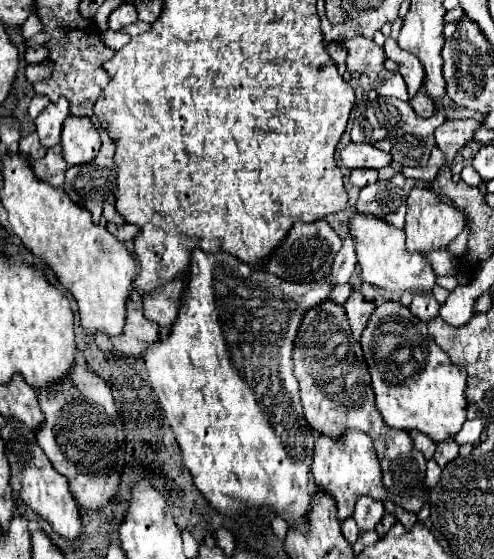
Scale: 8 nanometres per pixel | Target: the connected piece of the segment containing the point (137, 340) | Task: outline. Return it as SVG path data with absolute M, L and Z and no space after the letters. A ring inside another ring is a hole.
M131 290L125 306L127 306L127 314L125 314L123 332L117 336L95 334L95 344L103 352L113 350L121 356L141 356L141 352L145 350L145 344L157 340L159 324L143 316L141 294L137 290Z

